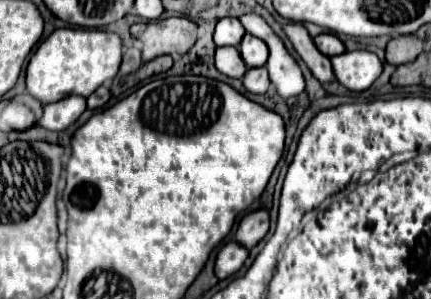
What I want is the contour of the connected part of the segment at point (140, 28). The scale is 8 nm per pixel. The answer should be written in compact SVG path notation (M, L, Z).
M169 17L153 23L135 23L131 27L131 35L143 41L143 63L159 57L159 55L171 55L171 53L187 53L193 47L193 31L197 39L197 25L189 21L187 17Z

